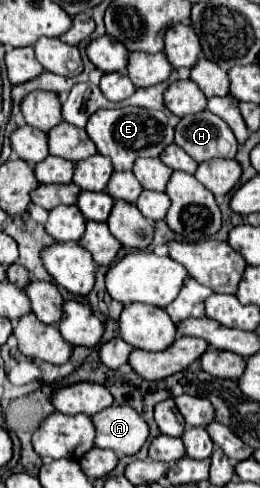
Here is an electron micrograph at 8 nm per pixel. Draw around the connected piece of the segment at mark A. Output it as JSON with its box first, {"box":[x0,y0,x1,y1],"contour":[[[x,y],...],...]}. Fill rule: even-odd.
{"box":[92,405,148,457],"contour":[[[112,405],[92,417],[96,427],[96,447],[112,449],[120,457],[136,455],[148,439],[146,421],[126,405]]]}

